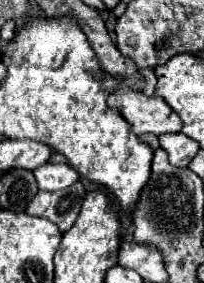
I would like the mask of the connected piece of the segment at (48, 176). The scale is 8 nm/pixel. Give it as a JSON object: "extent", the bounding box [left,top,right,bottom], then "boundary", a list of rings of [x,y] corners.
{"extent":[33,163,79,191],"boundary":[[[45,163],[37,169],[33,169],[33,175],[37,179],[37,185],[41,191],[57,191],[57,189],[65,189],[69,185],[73,185],[79,175],[73,171],[73,167],[69,167],[67,163]]]}

